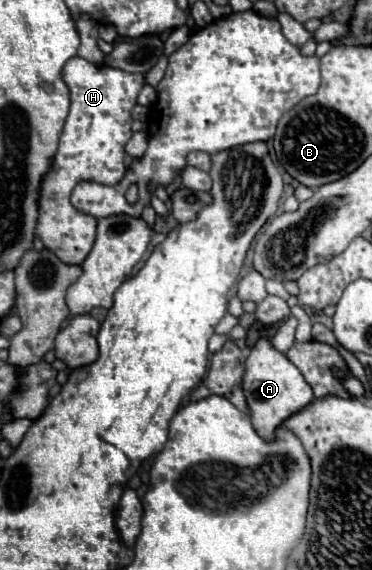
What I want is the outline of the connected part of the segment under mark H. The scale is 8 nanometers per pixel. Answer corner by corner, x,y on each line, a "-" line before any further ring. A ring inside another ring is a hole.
72,57
64,65
62,79
70,89
70,113
60,135
54,165
42,181
36,235
62,263
82,265
94,245
96,219
78,213
70,205
70,193
80,179
116,185
124,177
124,145
132,137
132,117
128,125
128,113
136,105
136,97
146,81
144,75
130,75
114,67
94,65
82,57

